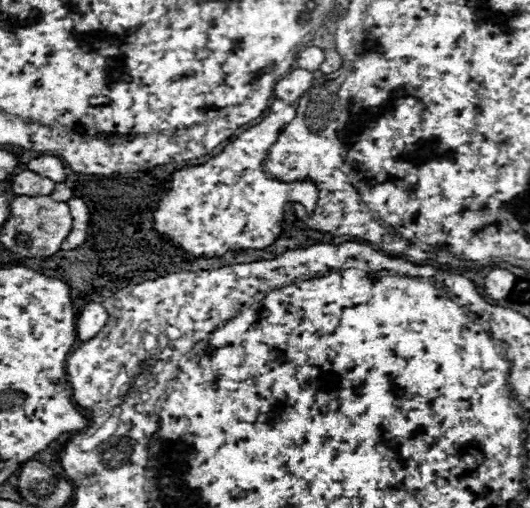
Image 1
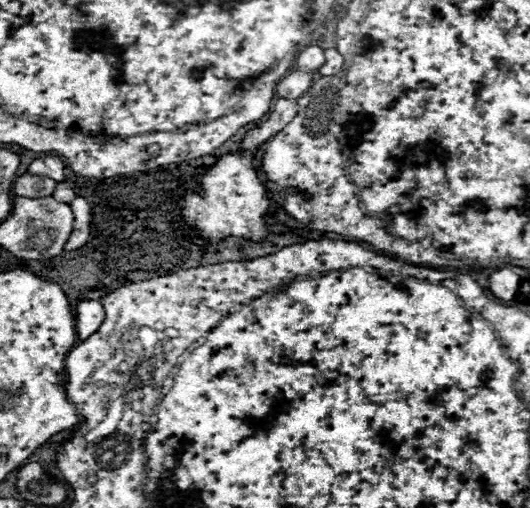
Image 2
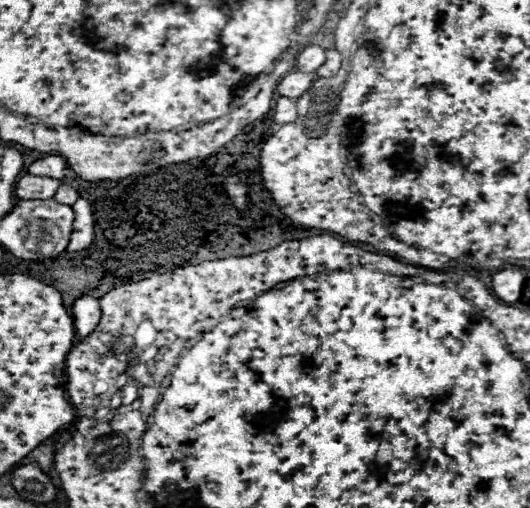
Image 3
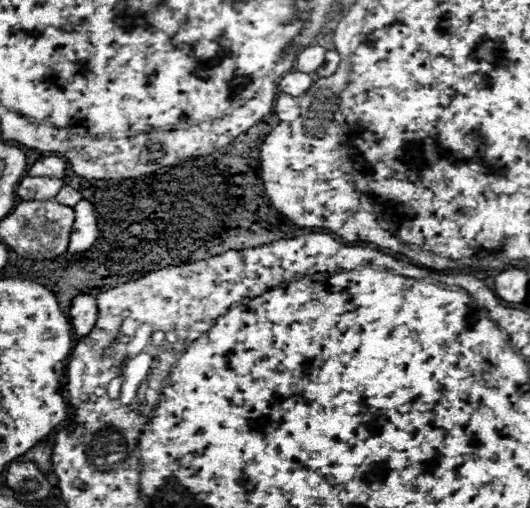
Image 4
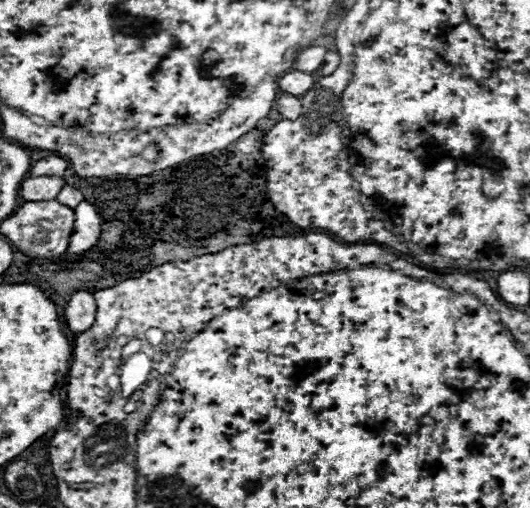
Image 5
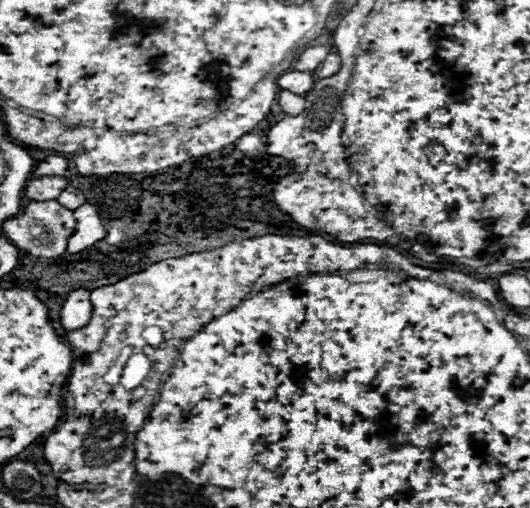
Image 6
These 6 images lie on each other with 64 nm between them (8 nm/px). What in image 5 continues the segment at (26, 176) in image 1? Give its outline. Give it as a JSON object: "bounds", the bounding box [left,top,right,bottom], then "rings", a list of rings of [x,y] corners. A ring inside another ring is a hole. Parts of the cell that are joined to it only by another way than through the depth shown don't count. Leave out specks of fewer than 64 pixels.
{"bounds":[20,176,66,202],"rings":[[[38,176],[38,178],[24,178],[20,186],[20,196],[28,202],[40,202],[40,200],[52,200],[58,196],[58,192],[66,186],[64,178],[58,176]]]}

